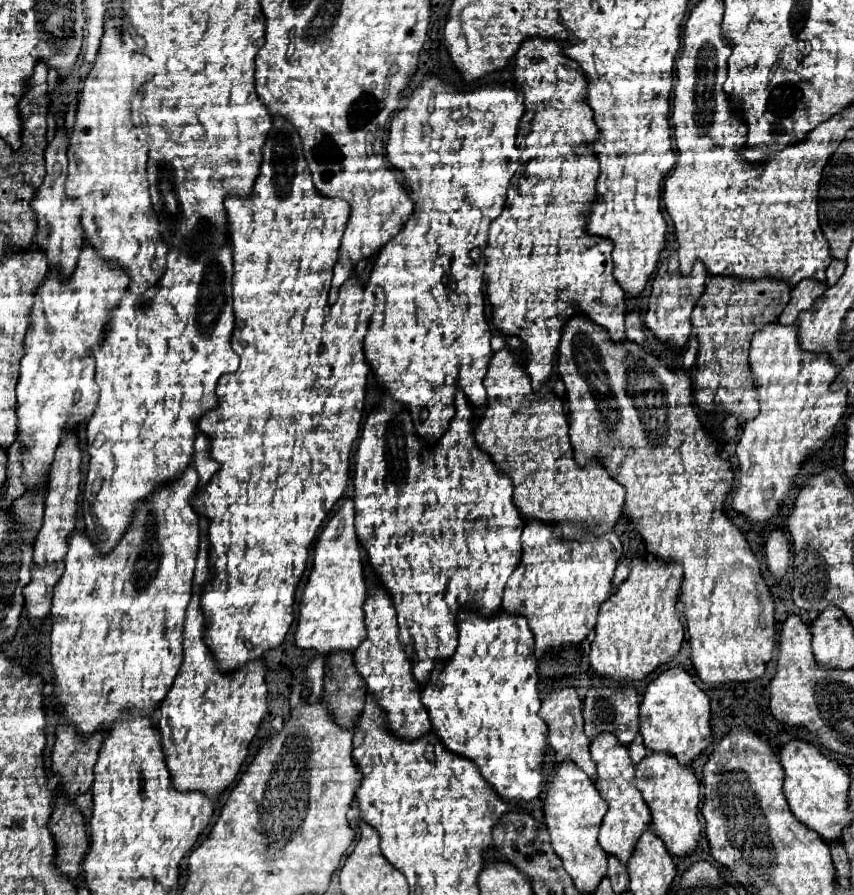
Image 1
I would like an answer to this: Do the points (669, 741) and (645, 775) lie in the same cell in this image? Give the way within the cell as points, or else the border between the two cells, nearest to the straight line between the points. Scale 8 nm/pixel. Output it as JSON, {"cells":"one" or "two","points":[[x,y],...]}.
{"cells":"two","points":[[650,752],[669,752],[672,753],[678,759],[678,762],[681,762],[683,765],[691,765]]}

